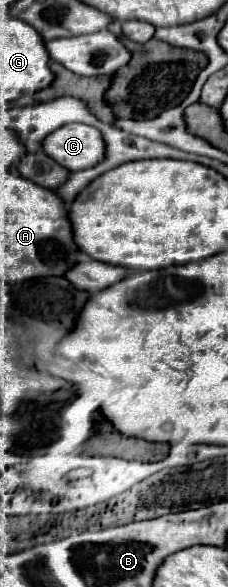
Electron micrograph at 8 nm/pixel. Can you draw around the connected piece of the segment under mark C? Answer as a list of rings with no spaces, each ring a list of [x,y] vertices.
[[[68,123],[46,135],[42,149],[60,167],[68,171],[82,171],[96,165],[104,157],[104,141],[96,129],[80,123]]]

